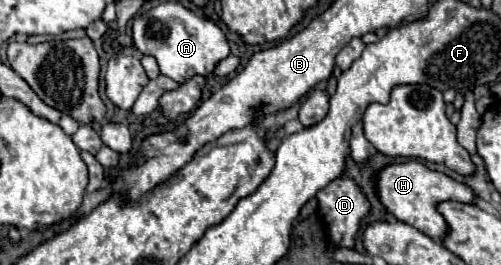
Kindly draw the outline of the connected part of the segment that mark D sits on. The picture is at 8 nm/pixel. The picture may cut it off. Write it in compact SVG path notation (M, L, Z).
M339 177L317 193L317 203L329 241L337 247L353 249L361 221L371 213L371 203L363 189L353 179Z

